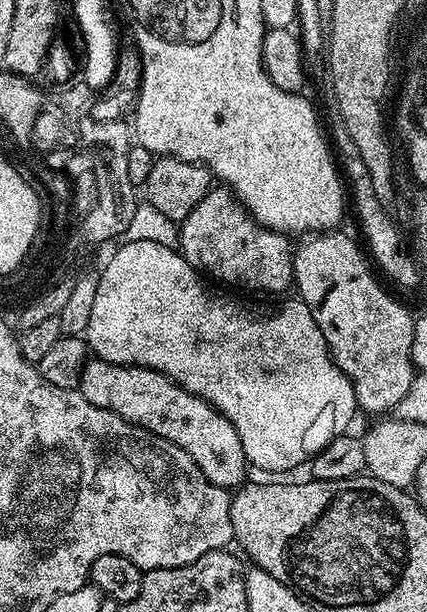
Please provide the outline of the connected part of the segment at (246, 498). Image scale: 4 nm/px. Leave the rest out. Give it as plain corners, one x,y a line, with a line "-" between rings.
305,480
306,482
253,482
247,481
233,491
230,500
230,515
234,529
234,542
242,545
241,553
254,561
257,569
268,572
268,576
278,574
280,550
290,534
294,534
302,524
310,522
314,514
330,498
330,488
326,480

